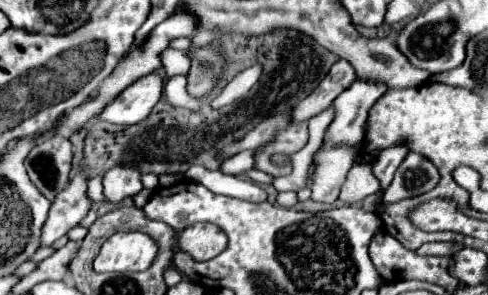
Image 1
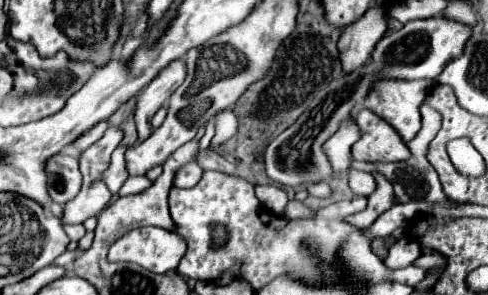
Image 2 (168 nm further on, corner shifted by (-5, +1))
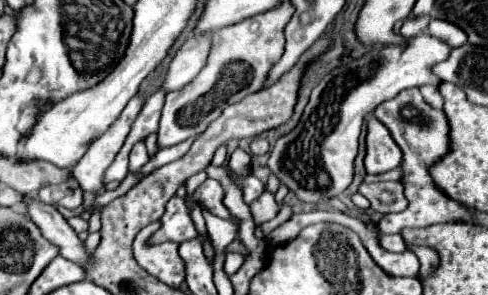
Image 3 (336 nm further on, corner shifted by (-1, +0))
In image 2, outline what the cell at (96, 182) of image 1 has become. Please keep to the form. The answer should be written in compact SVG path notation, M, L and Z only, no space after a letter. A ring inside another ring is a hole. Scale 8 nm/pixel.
M117 147L111 155L111 160L107 171L104 172L102 180L107 185L111 193L116 194L121 185L125 183L125 179L129 177L127 171L125 171L125 159L123 159L123 153L125 153L127 147Z

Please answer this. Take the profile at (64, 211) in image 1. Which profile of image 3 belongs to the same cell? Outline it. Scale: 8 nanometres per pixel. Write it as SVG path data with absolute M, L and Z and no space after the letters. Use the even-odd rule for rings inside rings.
M137 94L129 100L129 104L125 106L125 110L121 112L121 116L111 124L111 128L97 138L89 150L85 152L85 156L79 160L79 164L73 168L73 176L79 182L79 186L83 190L93 190L99 192L99 188L103 188L103 172L107 170L107 166L113 162L115 154L119 152L119 148L123 146L131 124L135 122L137 114L141 112L143 104L145 104L145 96Z

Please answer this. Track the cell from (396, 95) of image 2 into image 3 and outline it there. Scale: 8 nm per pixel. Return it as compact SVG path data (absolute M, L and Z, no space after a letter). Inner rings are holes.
M409 88L399 92L395 98L379 104L379 108L375 108L375 118L381 120L387 130L391 132L393 140L397 142L397 146L403 152L403 188L405 188L405 196L409 200L409 206L399 212L399 214L385 214L379 220L379 230L385 234L400 233L405 226L411 228L421 228L421 226L431 226L431 224L439 224L439 222L467 222L467 212L471 208L463 206L461 202L449 198L445 192L441 192L431 174L429 168L439 162L449 150L451 150L451 140L449 140L449 126L447 126L447 116L443 110L435 110L433 106L429 106L419 88Z

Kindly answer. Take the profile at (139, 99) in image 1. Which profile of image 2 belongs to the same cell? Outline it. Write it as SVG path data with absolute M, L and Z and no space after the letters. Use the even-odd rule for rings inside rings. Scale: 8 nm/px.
M177 59L171 65L167 65L145 89L139 91L135 111L133 111L137 131L139 131L139 141L149 137L151 133L149 119L159 111L163 103L169 101L169 97L183 83L183 79L185 79L185 63Z

